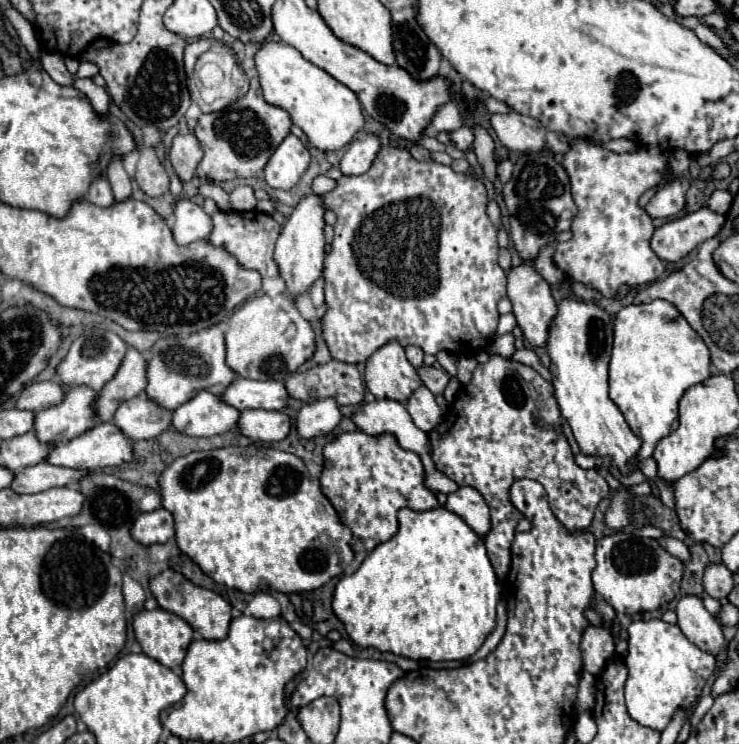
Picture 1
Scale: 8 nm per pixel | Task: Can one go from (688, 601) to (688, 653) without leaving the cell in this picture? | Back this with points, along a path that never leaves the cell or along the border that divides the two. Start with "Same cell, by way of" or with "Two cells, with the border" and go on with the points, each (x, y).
Two cells, with the border (677, 624), (682, 633), (696, 647), (708, 650), (717, 656)

